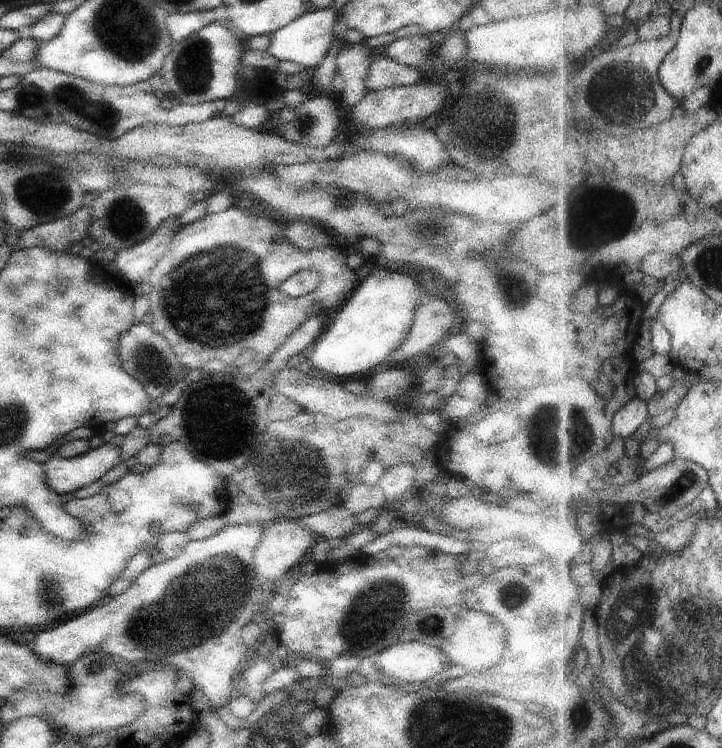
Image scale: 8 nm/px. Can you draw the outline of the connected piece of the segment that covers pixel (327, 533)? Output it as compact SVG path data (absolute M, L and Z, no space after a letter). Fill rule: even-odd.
M344 506L331 507L329 510L305 515L294 521L312 530L320 541L333 537L346 541L359 528L357 516L351 514Z

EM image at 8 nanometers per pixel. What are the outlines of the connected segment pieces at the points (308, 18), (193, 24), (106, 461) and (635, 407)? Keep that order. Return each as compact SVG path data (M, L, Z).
M334 8L325 10L307 11L301 18L279 29L272 36L272 43L268 48L274 58L280 61L291 61L303 69L316 69L326 58L328 50L335 40L335 30L338 21L338 12Z
M197 11L188 13L169 14L166 27L174 40L174 43L184 41L192 34L199 32L202 28L217 21L215 12Z
M104 443L77 458L62 459L54 455L42 464L47 484L58 495L74 493L79 488L90 486L122 462L121 448Z
M639 397L622 408L613 421L614 435L626 440L634 437L648 420L651 410L647 404L648 402Z

